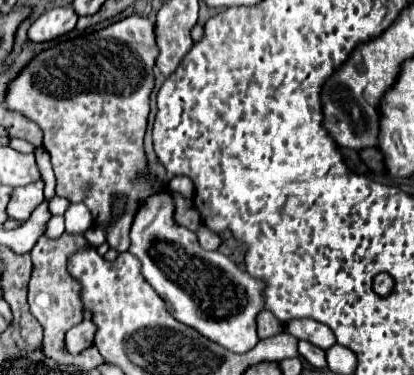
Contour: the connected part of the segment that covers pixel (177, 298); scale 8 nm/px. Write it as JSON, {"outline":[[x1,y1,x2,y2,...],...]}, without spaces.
{"outline":[[156,194,146,200,140,208,132,230,130,230,130,252,142,260,142,276,152,284,152,288,162,296,168,304,170,314,186,326,192,326,202,336,222,344,230,352,248,352,252,350,260,338,256,332,256,318,264,310,264,288,266,284,246,270,242,270,236,262,220,252,208,252,198,244,198,236,182,226,178,226,172,218,172,198,168,194]]}

